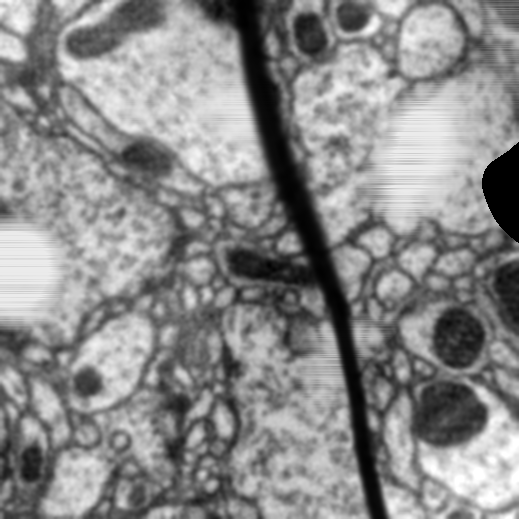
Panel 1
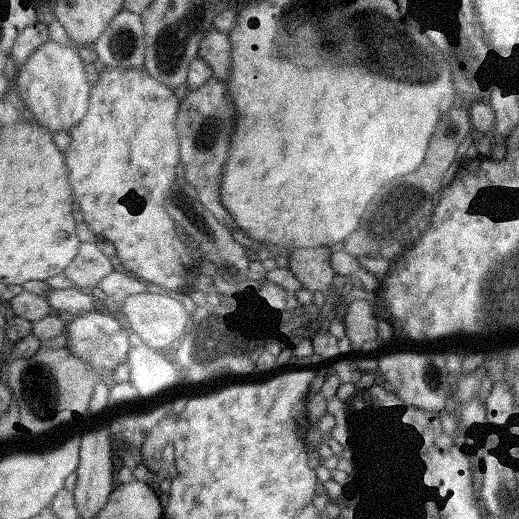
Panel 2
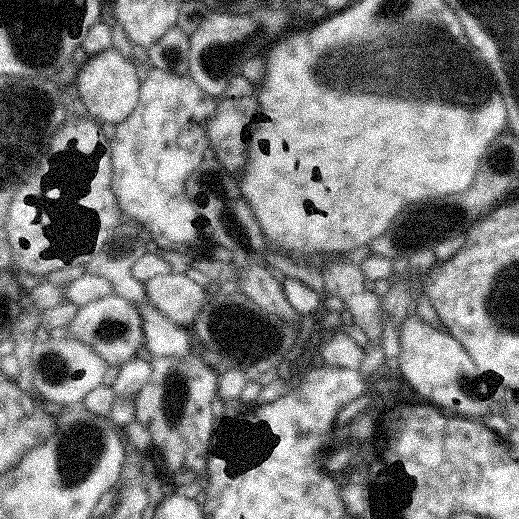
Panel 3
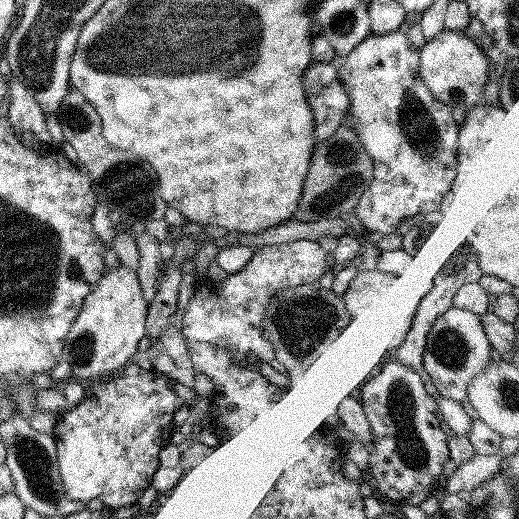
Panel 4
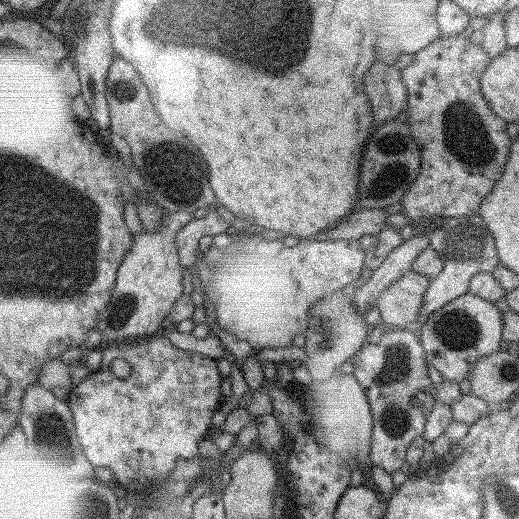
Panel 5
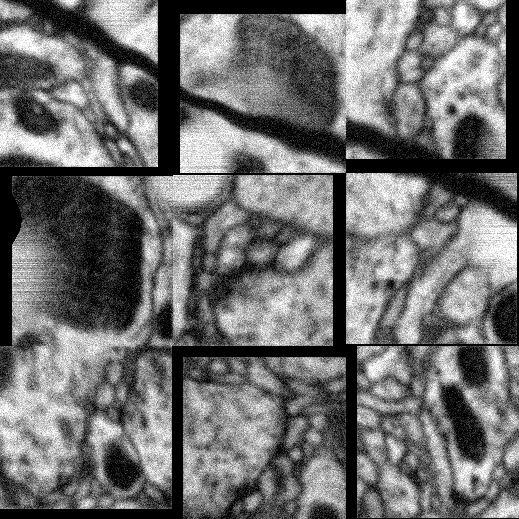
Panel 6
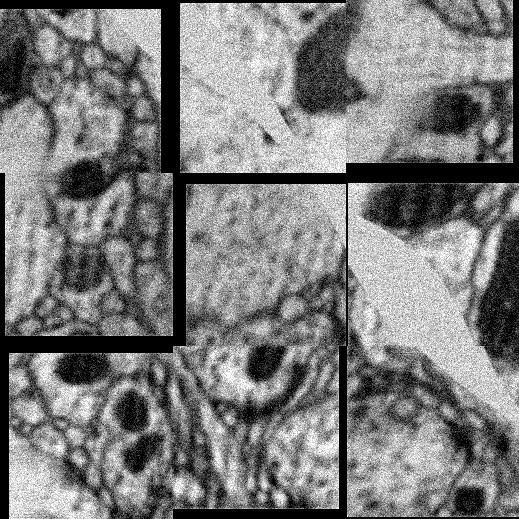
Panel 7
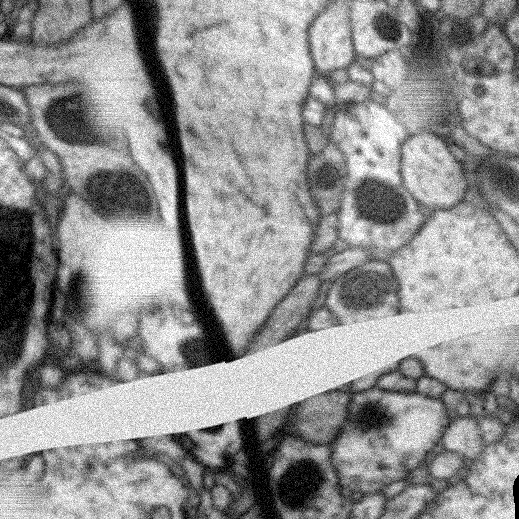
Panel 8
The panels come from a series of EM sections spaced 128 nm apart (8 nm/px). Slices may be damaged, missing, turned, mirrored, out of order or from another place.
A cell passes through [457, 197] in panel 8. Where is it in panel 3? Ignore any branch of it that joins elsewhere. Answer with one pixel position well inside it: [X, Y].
[108, 87]

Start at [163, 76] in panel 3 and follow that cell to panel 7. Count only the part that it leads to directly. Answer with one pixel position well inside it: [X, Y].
[88, 184]

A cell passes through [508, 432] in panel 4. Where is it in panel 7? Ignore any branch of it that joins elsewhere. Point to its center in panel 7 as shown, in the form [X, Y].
[29, 409]

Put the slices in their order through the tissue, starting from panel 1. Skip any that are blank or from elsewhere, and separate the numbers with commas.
1, 2, 3, 4, 5, 6, 7, 8

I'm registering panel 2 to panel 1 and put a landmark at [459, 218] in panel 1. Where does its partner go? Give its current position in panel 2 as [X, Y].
[34, 265]

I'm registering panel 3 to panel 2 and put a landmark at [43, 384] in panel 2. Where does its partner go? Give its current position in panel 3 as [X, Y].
[59, 360]

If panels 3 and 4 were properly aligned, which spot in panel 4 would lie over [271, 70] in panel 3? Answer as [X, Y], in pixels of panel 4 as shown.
[284, 30]

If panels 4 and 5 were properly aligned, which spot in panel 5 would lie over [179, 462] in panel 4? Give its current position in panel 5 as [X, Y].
[207, 454]

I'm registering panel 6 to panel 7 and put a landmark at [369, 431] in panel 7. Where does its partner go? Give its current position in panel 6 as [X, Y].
[204, 414]

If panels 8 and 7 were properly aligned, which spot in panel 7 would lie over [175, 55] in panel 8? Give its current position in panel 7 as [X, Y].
[293, 44]

